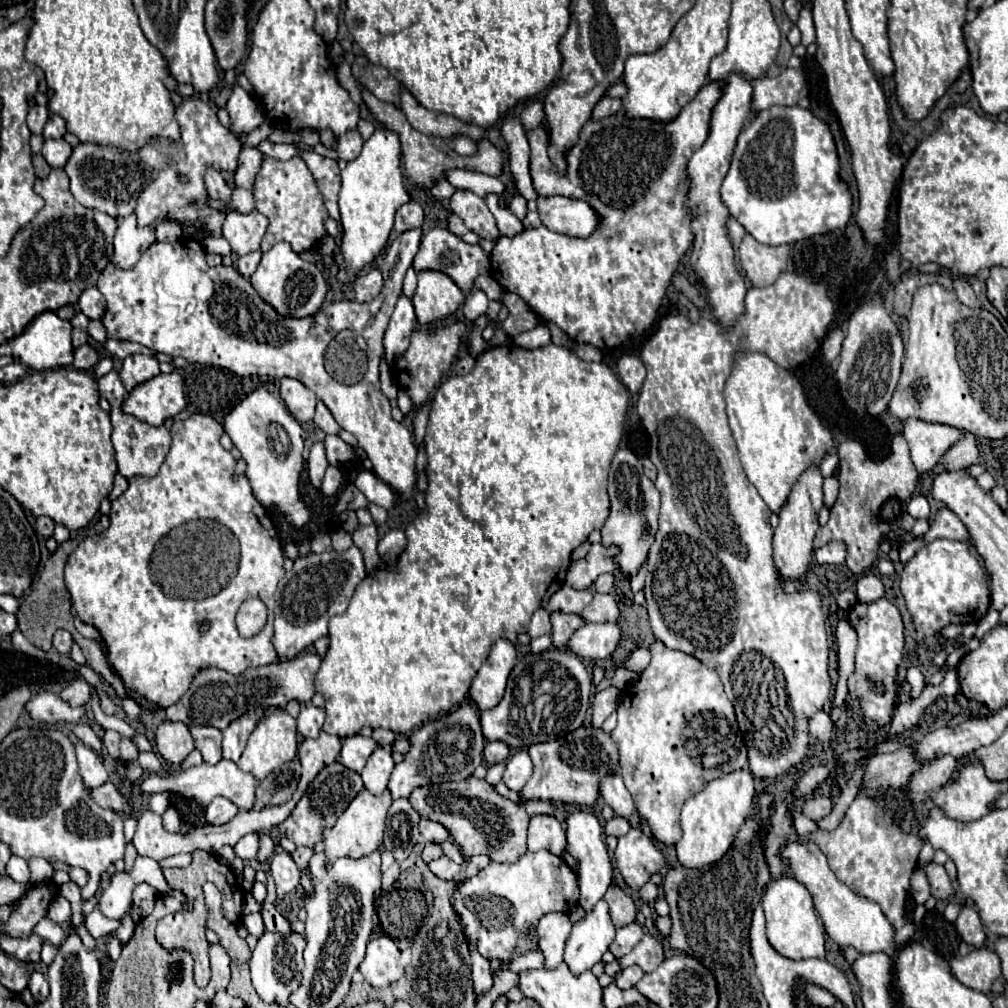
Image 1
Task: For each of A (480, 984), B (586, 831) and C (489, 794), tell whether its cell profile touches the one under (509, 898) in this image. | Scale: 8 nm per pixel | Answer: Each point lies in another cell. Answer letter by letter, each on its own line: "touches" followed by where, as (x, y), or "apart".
A: touches (480, 952)
B: touches (578, 890)
C: touches (510, 863)

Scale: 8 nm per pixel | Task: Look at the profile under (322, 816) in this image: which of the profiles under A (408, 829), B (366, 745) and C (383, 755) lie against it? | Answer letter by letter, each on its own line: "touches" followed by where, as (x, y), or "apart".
A: apart
B: touches (347, 767)
C: touches (362, 780)

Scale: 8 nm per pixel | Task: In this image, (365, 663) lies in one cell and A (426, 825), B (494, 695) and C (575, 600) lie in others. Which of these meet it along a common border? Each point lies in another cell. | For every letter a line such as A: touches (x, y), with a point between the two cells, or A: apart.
A: apart
B: touches (486, 658)
C: touches (553, 593)

